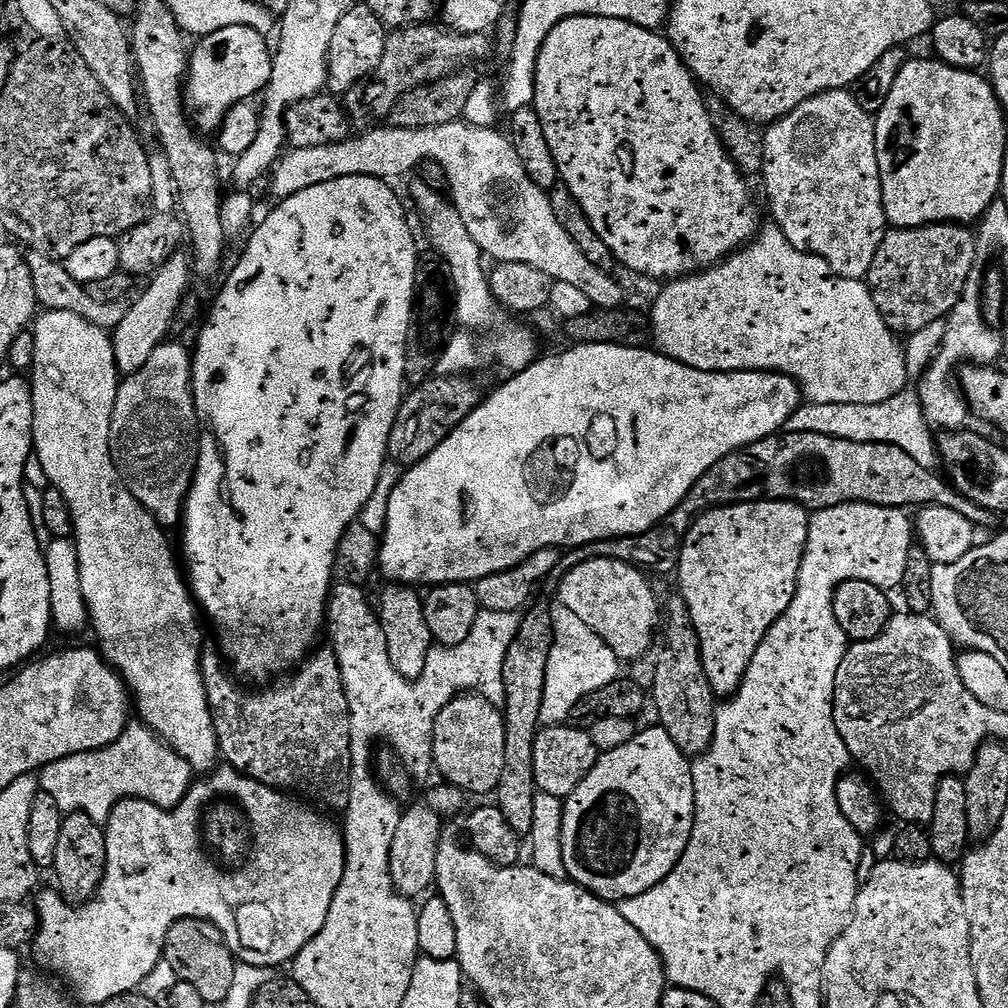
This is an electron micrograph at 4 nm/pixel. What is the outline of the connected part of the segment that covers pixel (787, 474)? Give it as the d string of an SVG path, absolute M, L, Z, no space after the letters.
M785 431L783 434L767 436L758 442L747 444L744 448L726 454L726 458L714 462L714 466L710 466L710 470L706 470L706 474L702 474L702 478L698 478L698 482L694 482L690 494L686 494L686 498L682 498L682 502L678 502L678 506L664 519L662 524L655 524L650 530L637 536L617 536L614 540L599 540L593 544L584 544L581 548L569 548L561 555L556 572L563 574L587 560L606 558L634 564L637 568L647 570L649 573L675 573L680 558L679 547L684 536L691 530L692 523L695 522L697 516L709 512L712 508L725 508L728 504L750 504L754 500L793 500L794 503L801 504L809 510L833 508L843 504L873 504L882 506L886 510L892 510L892 508L919 510L933 504L934 506L946 506L946 510L958 510L967 514L968 521L980 530L994 527L998 520L997 513L973 510L972 501L953 488L939 471L926 469L898 446L879 444L878 442L846 441L840 434L826 432Z

